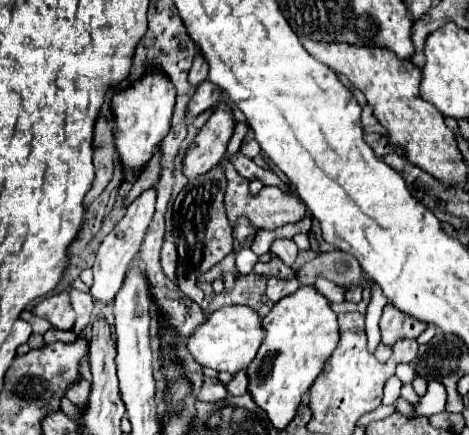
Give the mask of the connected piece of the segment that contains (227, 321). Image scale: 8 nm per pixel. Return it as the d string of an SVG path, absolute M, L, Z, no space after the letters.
M233 304L233 306L223 306L209 314L209 318L203 320L199 328L193 330L191 338L187 338L187 350L191 356L207 368L213 368L217 372L229 372L235 374L239 370L245 370L249 362L255 358L257 348L263 342L263 328L257 312L253 312L249 306Z

